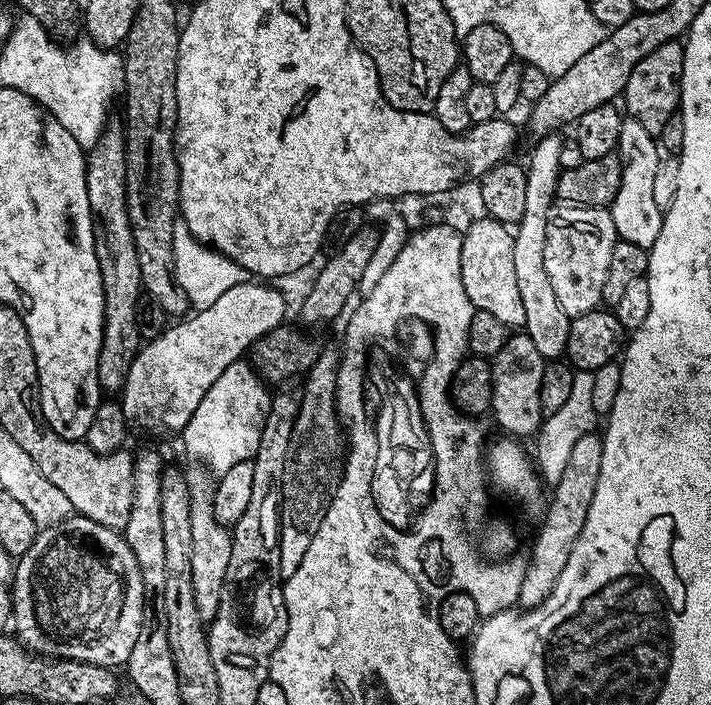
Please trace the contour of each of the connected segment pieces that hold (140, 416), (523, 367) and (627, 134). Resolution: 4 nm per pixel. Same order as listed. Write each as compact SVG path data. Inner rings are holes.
M249 282L233 286L214 302L214 306L206 306L193 311L187 318L177 319L158 339L149 340L141 347L130 363L122 391L124 417L133 429L141 428L156 436L164 436L167 432L183 433L190 418L194 418L194 410L198 410L198 402L206 398L206 390L218 382L222 370L241 359L264 335L285 323L284 296L268 284L271 283Z
M527 334L509 335L506 346L491 361L492 411L491 415L505 428L512 438L535 437L545 419L542 410L542 374L546 361L530 342Z
M625 118L618 155L622 162L622 186L618 186L618 194L610 205L616 234L621 240L634 242L634 246L649 249L658 238L664 221L664 212L654 202L654 174L658 170L662 149L657 137L650 135L642 122Z

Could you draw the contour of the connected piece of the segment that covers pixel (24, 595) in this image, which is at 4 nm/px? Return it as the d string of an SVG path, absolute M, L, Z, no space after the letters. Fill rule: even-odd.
M73 514L68 519L41 527L36 533L34 546L26 550L15 561L14 575L10 581L10 591L12 594L12 619L11 627L16 627L14 631L15 639L19 640L29 652L37 656L46 656L58 660L77 660L83 664L97 664L103 668L113 670L127 665L130 658L130 650L134 650L134 642L138 642L138 634L144 625L146 615L146 597L144 595L144 583L142 582L142 570L138 570L138 558L134 558L134 550L125 542L123 535L117 529L110 526L102 526L90 518L79 514Z

